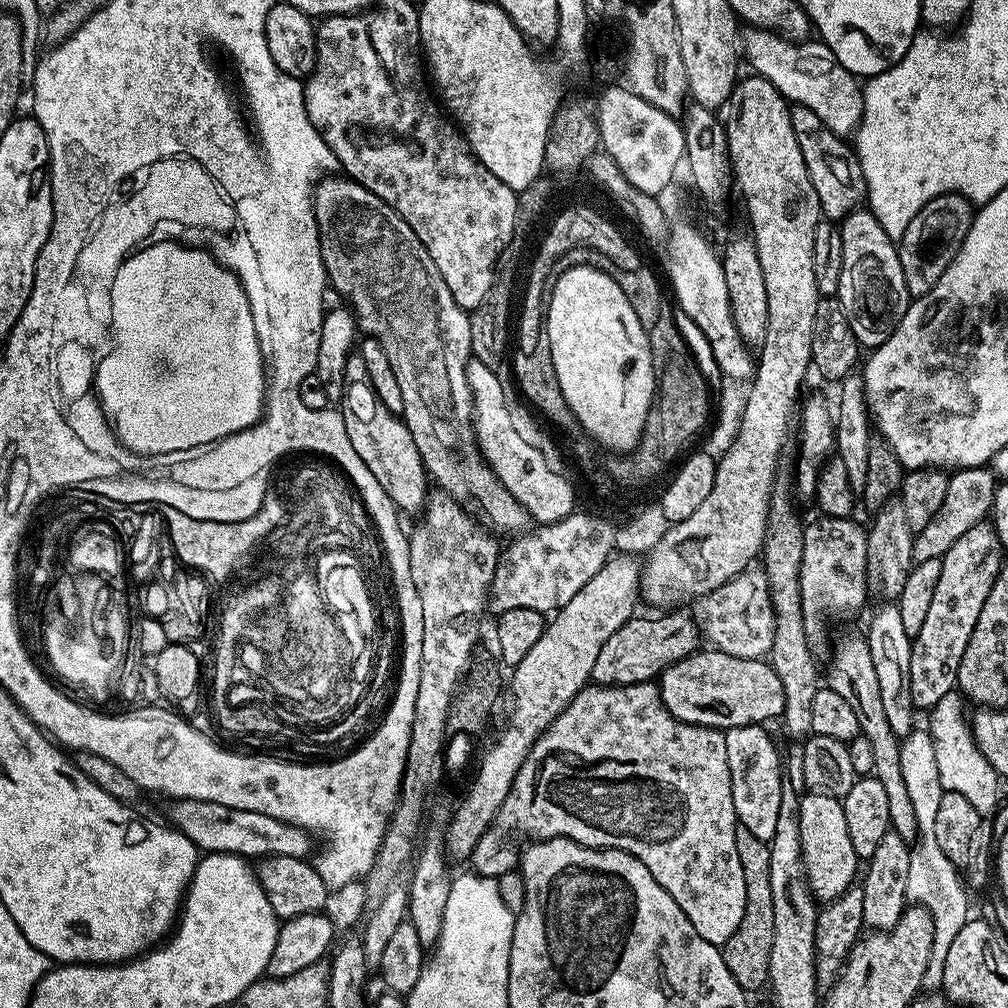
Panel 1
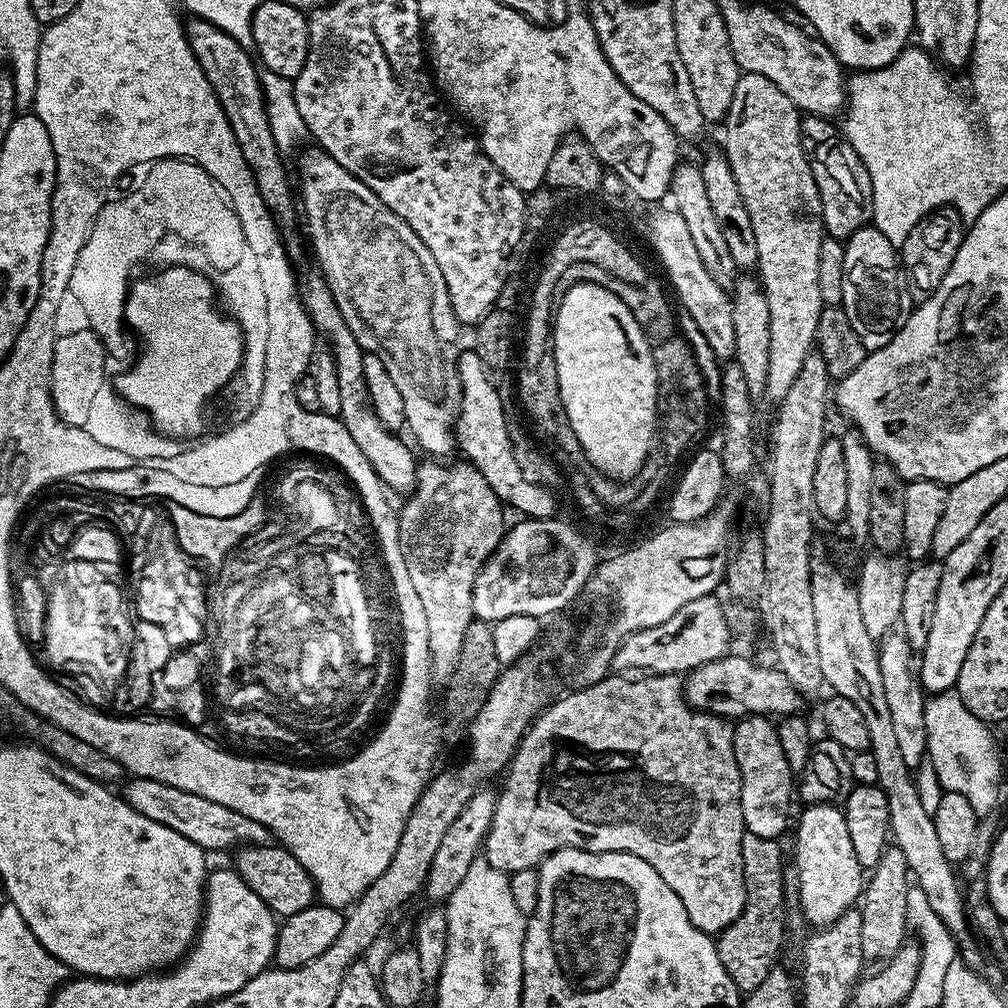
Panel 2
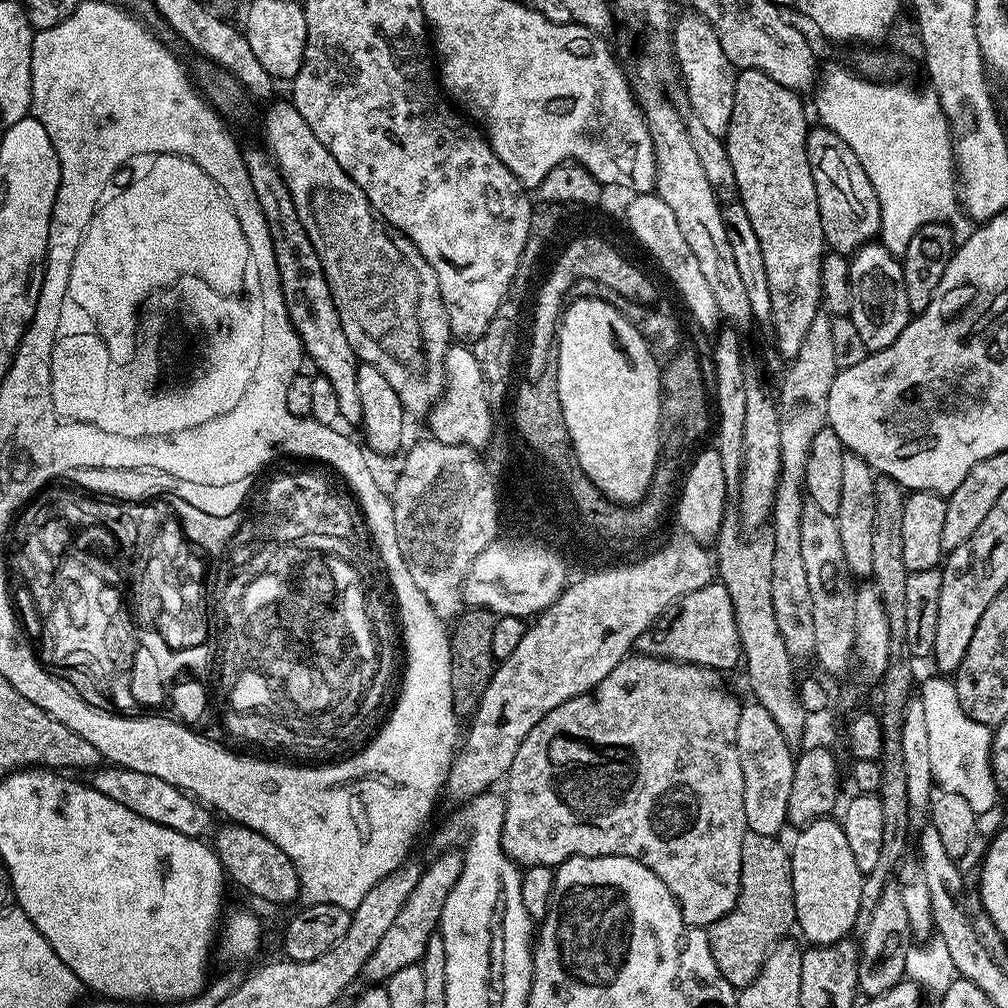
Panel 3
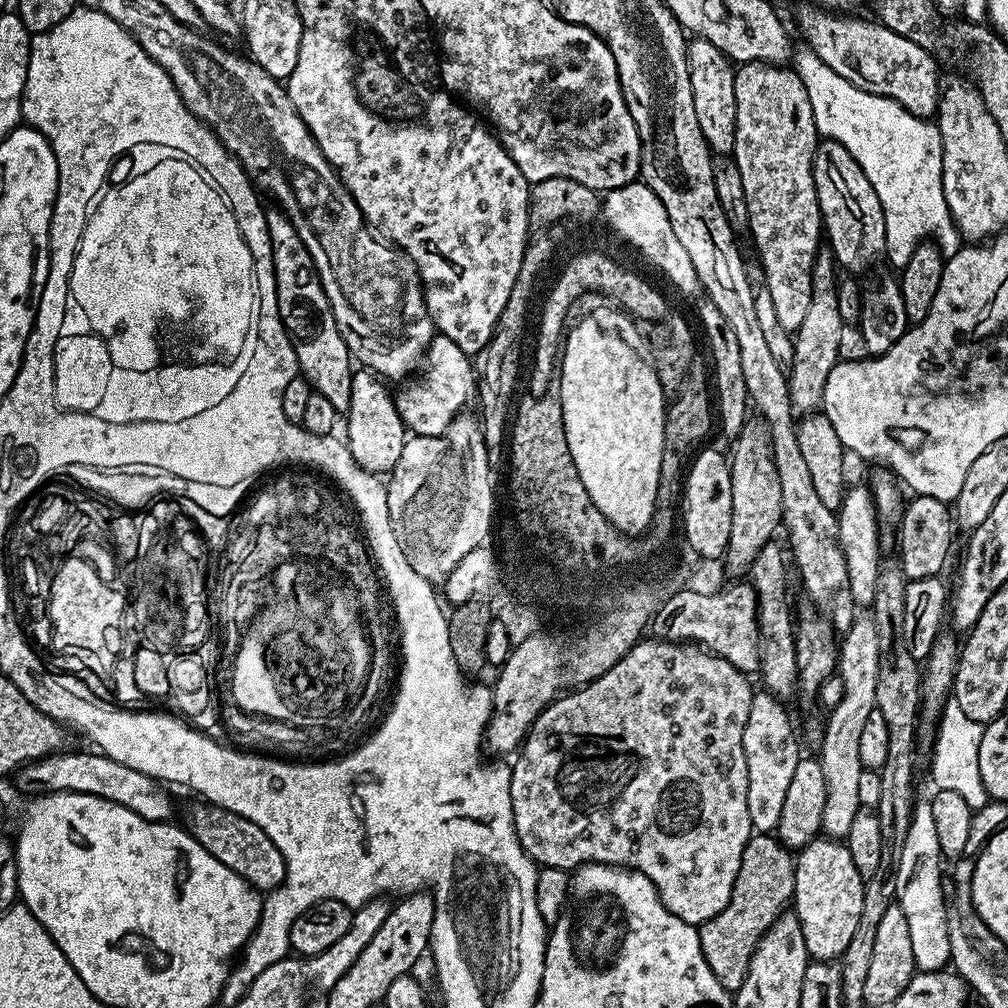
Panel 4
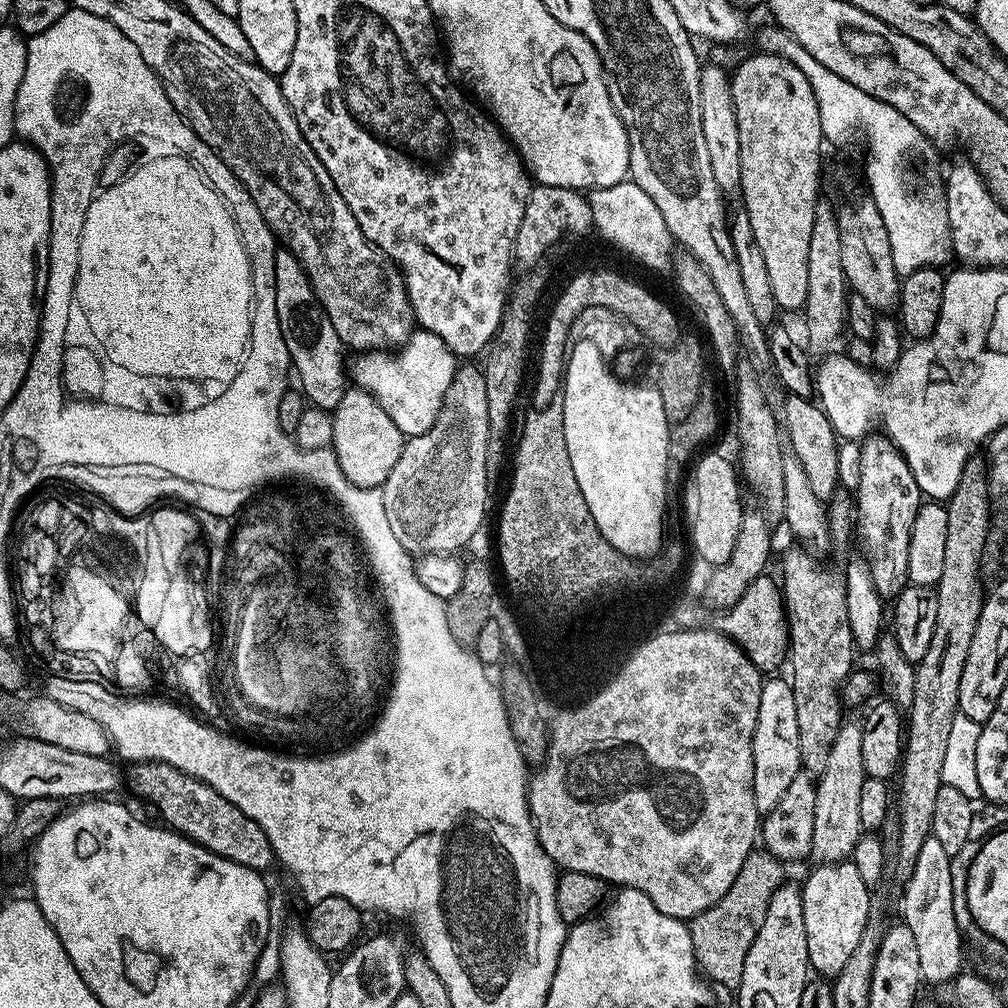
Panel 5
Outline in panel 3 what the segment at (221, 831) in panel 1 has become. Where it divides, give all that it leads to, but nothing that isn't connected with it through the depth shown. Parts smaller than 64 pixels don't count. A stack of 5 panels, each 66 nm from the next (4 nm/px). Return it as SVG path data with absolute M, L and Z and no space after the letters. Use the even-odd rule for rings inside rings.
M101 766L91 773L90 786L98 790L98 794L106 794L106 798L114 798L126 810L134 810L142 818L150 822L158 822L158 826L166 826L170 830L178 830L178 834L204 838L213 831L213 809L200 803L194 796L182 791L170 782L162 782L162 778L154 778L154 774L142 774L142 770L130 770L119 766Z

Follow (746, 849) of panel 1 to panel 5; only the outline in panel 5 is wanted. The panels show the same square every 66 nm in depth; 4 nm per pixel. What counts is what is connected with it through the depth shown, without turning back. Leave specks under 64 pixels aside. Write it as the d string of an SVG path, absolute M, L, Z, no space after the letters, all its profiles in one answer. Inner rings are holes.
M753 850L742 862L742 870L738 870L738 878L710 906L688 924L690 942L694 942L697 969L713 985L721 989L739 989L742 982L742 970L746 967L746 954L750 954L750 946L754 946L754 938L758 938L758 930L762 930L762 921L766 919L766 910L778 886L786 882L785 865L777 856L763 850Z

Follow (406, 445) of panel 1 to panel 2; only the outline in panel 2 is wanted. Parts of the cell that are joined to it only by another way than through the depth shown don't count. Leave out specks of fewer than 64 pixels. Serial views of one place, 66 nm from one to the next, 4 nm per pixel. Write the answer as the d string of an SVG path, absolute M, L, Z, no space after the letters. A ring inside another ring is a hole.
M313 270L313 272L304 273L301 271L298 276L298 291L310 322L323 339L324 336L328 339L327 347L334 358L334 366L338 366L338 391L342 397L339 420L344 423L346 430L350 430L350 438L354 438L354 442L358 442L358 450L362 450L362 454L366 454L370 466L374 466L385 489L391 490L393 493L395 493L394 491L401 492L401 494L411 492L416 484L417 453L415 451L412 453L396 437L399 435L395 431L382 426L375 410L372 409L372 403L366 390L366 374L362 370L364 348L358 346L358 338L354 338L350 326L346 326L346 322L342 318L342 310L338 310L338 302L334 302L334 294L330 294L328 281L319 271Z

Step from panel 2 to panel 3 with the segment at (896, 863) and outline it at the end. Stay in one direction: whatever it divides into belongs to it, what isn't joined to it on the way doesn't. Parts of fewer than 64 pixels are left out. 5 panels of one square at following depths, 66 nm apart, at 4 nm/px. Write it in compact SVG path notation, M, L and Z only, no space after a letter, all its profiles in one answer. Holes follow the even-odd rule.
M890 882L884 888L882 898L870 918L870 930L863 933L862 939L858 944L860 949L860 965L858 966L859 991L868 998L881 996L882 994L886 994L886 990L894 987L899 980L905 979L906 954L913 944L914 937L912 935L912 927L910 926L910 917L907 916L906 905L902 902L902 890L899 883Z

